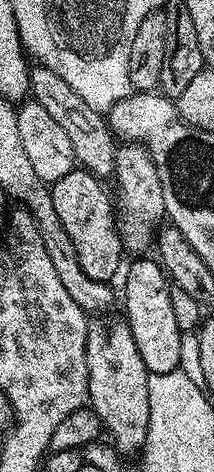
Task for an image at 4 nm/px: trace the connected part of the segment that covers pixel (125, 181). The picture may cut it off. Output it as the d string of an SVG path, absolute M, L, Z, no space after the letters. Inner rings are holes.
M126 142L121 145L114 163L113 183L118 183L116 200L120 205L120 231L122 243L134 254L142 254L146 247L151 247L156 226L163 223L166 216L164 190L161 188L163 173L156 166L150 151L143 144ZM122 203L122 208L121 204ZM162 220L162 221L161 221Z

